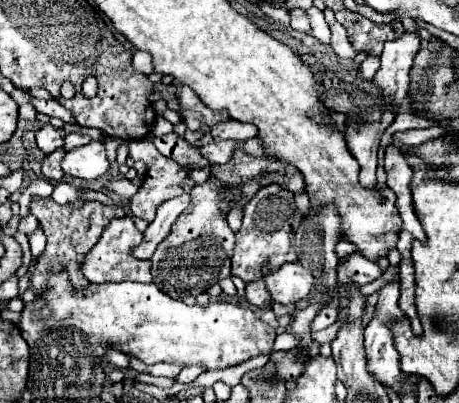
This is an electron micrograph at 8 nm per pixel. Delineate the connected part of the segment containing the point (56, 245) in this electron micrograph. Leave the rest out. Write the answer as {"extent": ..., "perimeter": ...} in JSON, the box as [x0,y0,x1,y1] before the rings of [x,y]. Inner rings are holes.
{"extent":[30,197,126,293],"perimeter":[[[34,197],[30,203],[30,213],[40,221],[40,227],[48,239],[44,253],[38,257],[34,271],[30,275],[30,285],[34,293],[44,293],[48,289],[48,281],[52,275],[58,275],[62,271],[68,273],[68,279],[74,289],[86,289],[90,281],[82,273],[82,261],[86,259],[88,251],[98,243],[100,235],[104,233],[106,225],[112,219],[126,217],[124,209],[118,207],[108,207],[98,201],[88,201],[88,199],[76,199],[66,205],[58,205],[52,197]]]}

